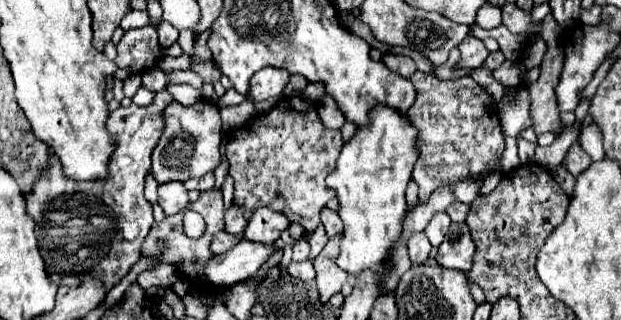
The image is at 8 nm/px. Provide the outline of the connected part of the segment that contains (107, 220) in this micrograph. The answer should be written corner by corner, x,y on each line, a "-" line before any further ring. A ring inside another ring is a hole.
165,89
157,91
151,105
119,107
107,119
107,131
117,143
111,157
111,177
105,181
71,181
63,179
61,163
55,155
49,157
49,167
43,171
43,179
35,183
33,191
25,195
27,213
35,219
35,235
39,239
41,257
49,277
67,287
77,287
87,277
99,277
107,283
107,289
115,287
139,261
141,243
153,225
153,207
143,197
145,177
151,169
151,153
159,143
165,129
163,111
173,101
-
125,225
139,225
139,233
133,241
125,239

